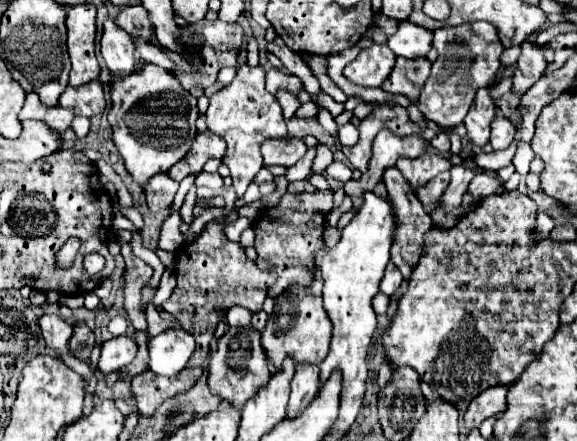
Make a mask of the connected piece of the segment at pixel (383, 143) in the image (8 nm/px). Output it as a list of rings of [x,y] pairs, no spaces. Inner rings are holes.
[[[385,128],[383,132],[379,132],[379,136],[375,136],[373,156],[369,160],[367,172],[359,180],[345,182],[345,186],[343,186],[345,192],[351,198],[361,198],[365,190],[375,188],[375,184],[383,176],[383,170],[387,166],[393,166],[399,156],[411,156],[411,158],[421,156],[427,152],[429,146],[431,146],[429,140],[425,140],[421,132],[419,132],[419,136],[395,136],[393,132],[387,132],[387,128]]]

